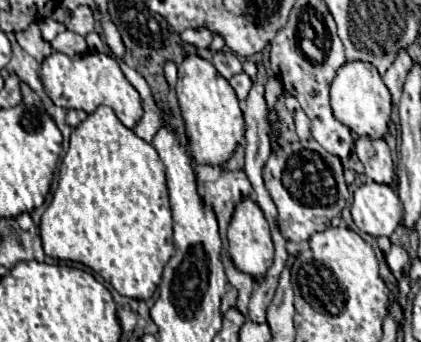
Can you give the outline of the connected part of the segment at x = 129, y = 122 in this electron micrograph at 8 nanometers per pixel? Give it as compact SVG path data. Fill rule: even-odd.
M56 52L42 62L40 78L42 78L42 84L44 84L46 92L50 94L52 102L64 110L84 110L86 114L92 114L98 106L104 104L116 112L116 116L120 118L120 122L126 128L134 128L144 114L140 94L126 80L118 62L108 54L88 52L84 56L70 58L66 54Z

